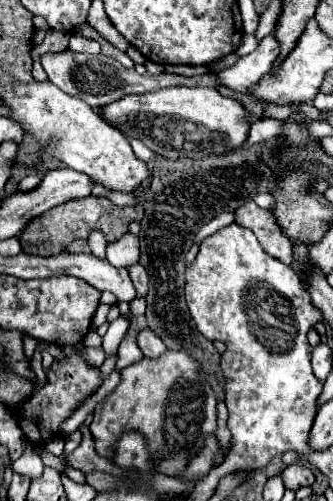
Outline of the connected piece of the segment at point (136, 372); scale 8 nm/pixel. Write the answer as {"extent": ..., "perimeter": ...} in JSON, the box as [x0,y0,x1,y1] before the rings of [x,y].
{"extent":[89,350,217,476],"perimeter":[[[167,350],[159,358],[141,358],[123,368],[119,386],[95,406],[95,418],[89,428],[99,456],[107,458],[111,456],[111,448],[121,432],[143,432],[149,438],[149,448],[159,472],[175,476],[201,450],[203,436],[215,432],[217,398],[211,386],[203,382],[193,356]]]}

